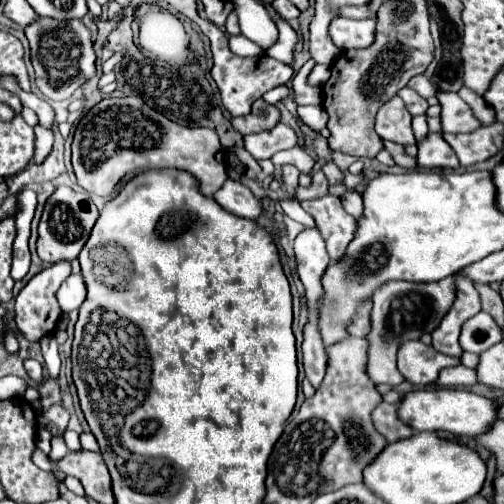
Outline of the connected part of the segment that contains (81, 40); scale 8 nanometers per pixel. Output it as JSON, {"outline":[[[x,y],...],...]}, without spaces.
{"outline":[[[39,16],[25,28],[31,46],[31,62],[35,68],[35,84],[49,100],[67,100],[77,88],[95,76],[95,50],[91,30],[83,20],[55,20]]]}

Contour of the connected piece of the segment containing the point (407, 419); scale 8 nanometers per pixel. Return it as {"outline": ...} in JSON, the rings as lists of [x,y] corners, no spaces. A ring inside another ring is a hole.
{"outline":[[[427,388],[407,392],[397,404],[397,416],[415,432],[451,432],[457,436],[477,436],[495,422],[495,408],[489,398],[461,388]]]}

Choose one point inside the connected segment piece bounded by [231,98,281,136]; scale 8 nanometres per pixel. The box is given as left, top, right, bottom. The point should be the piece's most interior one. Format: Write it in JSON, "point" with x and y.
{"point":[263,116]}

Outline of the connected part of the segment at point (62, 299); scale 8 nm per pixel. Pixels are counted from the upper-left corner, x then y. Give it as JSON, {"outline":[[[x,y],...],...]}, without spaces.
{"outline":[[[71,274],[71,276],[61,284],[61,288],[57,290],[57,300],[59,300],[59,306],[61,306],[63,312],[77,310],[77,308],[83,304],[83,300],[85,300],[83,278]]]}

